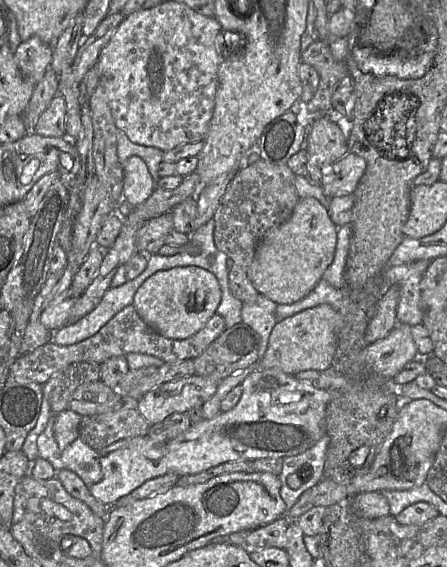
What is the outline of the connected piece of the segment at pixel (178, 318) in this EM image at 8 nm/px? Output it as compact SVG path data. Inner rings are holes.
M181 266L151 275L136 291L133 306L154 331L166 338L183 340L201 330L216 314L221 296L213 273L196 266Z

